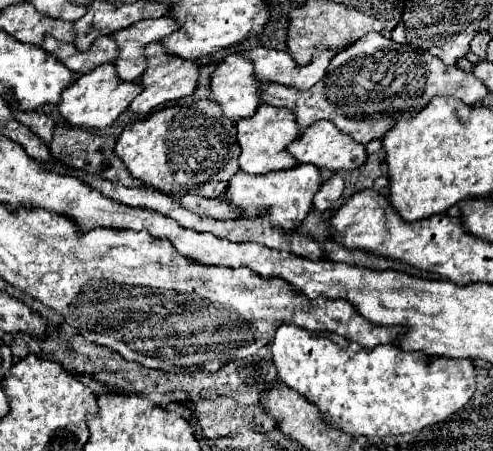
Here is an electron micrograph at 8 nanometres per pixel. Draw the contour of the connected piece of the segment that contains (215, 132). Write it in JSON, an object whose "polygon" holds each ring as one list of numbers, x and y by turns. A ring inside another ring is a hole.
{"polygon":[[204,99,188,105,174,105,152,113,144,119,134,119,124,127,116,143,116,155,124,161,130,175,142,183,166,193,166,195,204,195,222,197,230,185,230,179,240,171,238,155,240,145,236,139,236,123,228,119,216,101]]}

